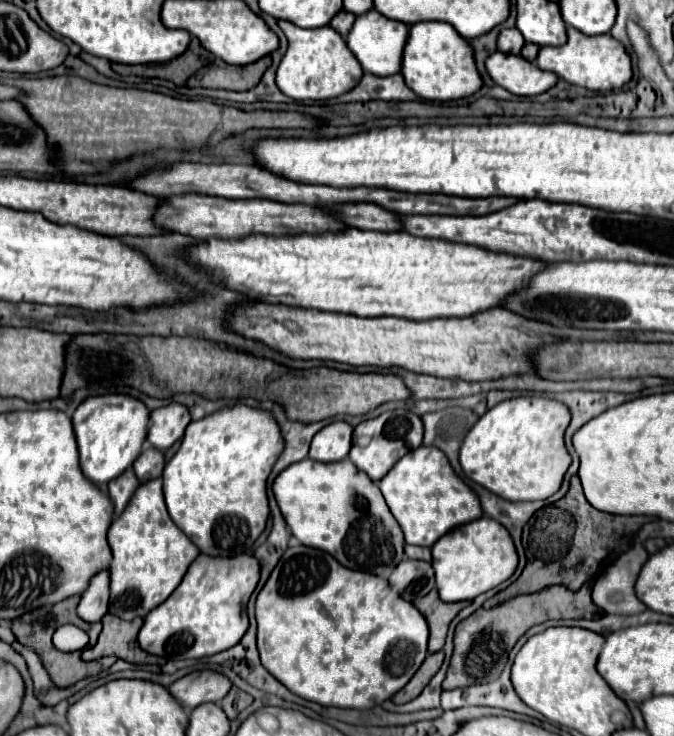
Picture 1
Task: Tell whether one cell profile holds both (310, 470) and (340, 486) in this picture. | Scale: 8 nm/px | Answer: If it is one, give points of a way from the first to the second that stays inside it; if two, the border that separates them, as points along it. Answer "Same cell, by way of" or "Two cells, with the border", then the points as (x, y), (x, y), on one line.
Same cell, by way of (322, 477)

